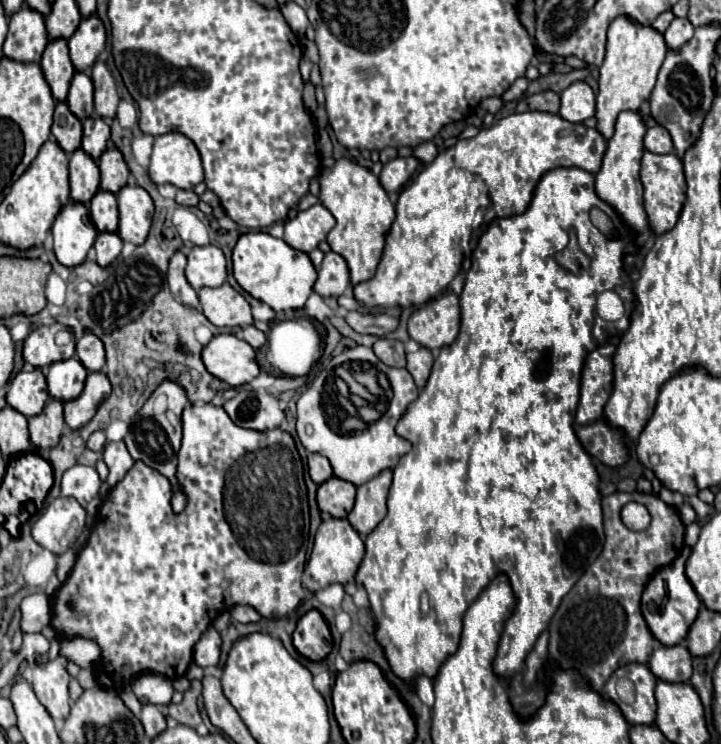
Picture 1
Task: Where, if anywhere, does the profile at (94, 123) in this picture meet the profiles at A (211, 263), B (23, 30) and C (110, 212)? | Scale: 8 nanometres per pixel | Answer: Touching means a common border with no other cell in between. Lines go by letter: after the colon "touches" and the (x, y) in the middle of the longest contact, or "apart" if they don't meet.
A: apart
B: apart
C: apart

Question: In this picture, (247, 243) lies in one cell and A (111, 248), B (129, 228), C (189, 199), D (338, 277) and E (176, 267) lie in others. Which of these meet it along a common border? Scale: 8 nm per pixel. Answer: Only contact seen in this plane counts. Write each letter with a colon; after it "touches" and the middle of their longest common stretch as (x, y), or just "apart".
A: apart
B: apart
C: apart
D: touches (315, 280)
E: apart

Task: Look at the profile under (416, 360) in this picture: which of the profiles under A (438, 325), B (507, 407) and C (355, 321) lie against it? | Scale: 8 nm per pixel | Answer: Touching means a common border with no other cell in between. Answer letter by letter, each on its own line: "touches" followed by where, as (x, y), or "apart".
A: touches (426, 348)
B: touches (429, 373)
C: apart

